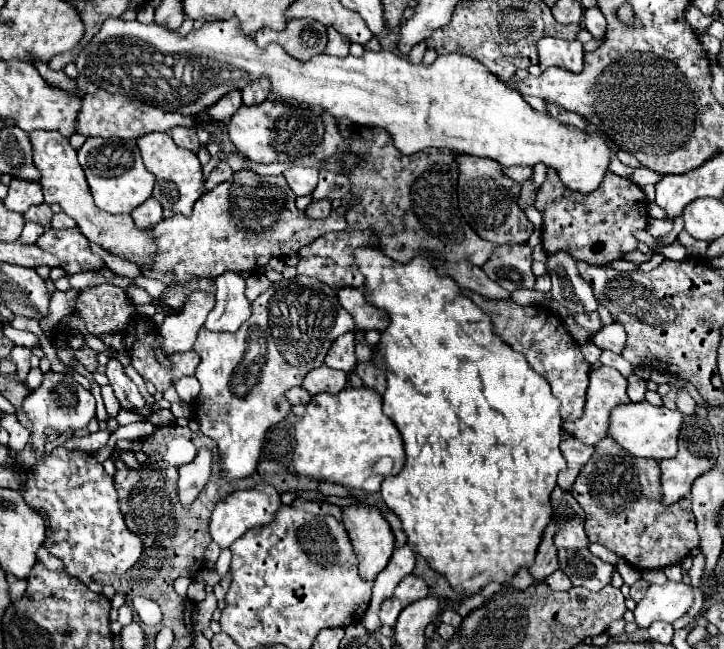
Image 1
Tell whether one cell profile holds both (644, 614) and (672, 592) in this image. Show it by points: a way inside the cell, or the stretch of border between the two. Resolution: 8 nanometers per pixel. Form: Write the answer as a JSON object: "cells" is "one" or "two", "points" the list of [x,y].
{"cells":"one","points":[[658,606]]}

